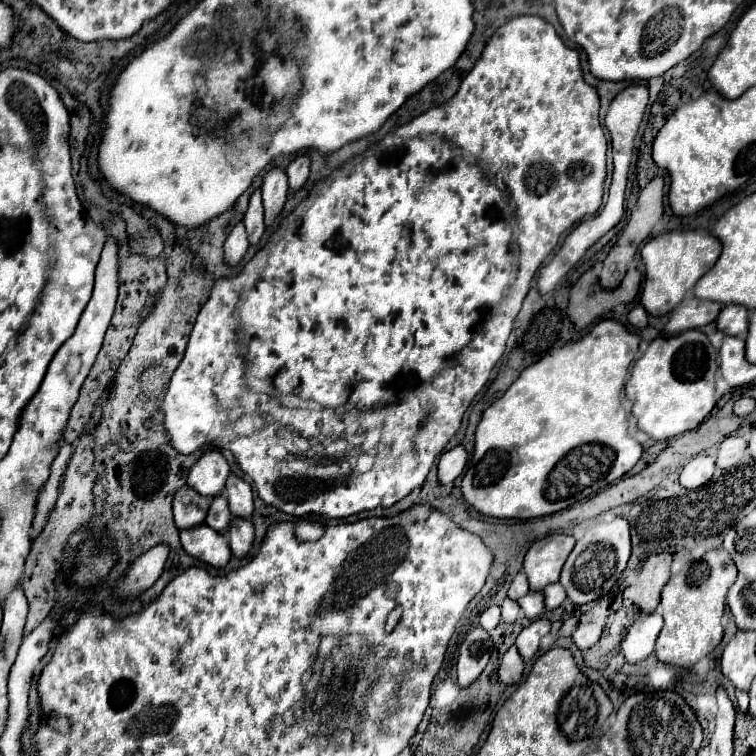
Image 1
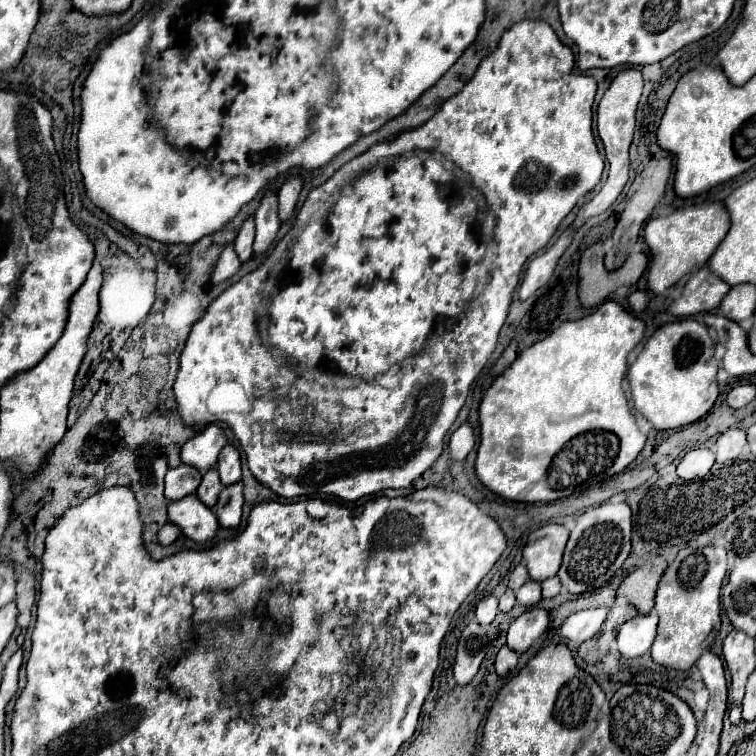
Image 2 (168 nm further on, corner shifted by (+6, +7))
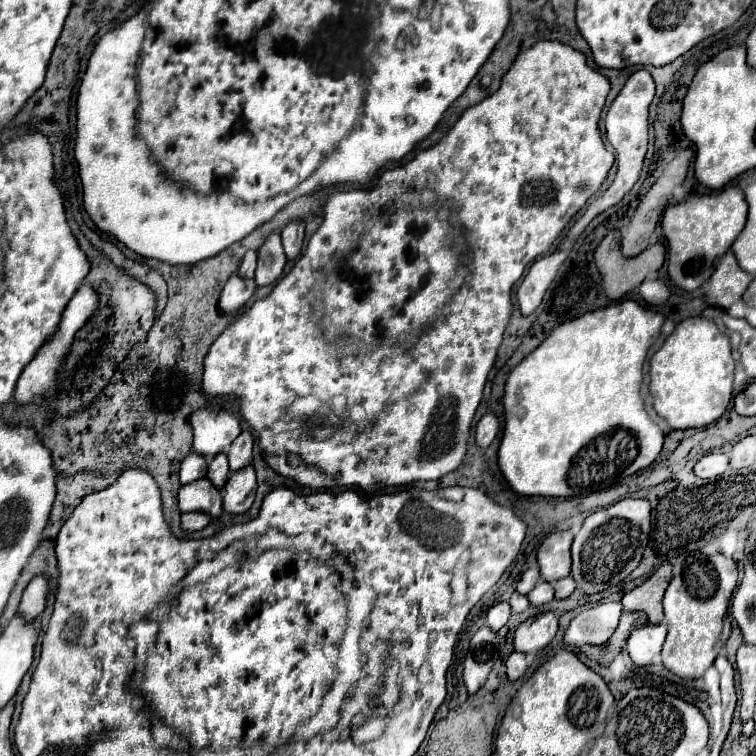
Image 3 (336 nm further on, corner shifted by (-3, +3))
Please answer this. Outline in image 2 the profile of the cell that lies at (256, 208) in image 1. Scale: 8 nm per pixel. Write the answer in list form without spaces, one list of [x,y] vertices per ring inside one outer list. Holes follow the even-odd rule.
[[[249,216],[243,224],[241,224],[241,230],[235,238],[235,250],[241,258],[241,262],[249,260],[251,254],[253,254],[253,236],[255,236],[255,222],[253,222],[253,216]]]

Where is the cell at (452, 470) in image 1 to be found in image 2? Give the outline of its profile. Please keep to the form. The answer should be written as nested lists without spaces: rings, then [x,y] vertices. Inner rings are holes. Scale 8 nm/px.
[[[469,424],[459,426],[449,438],[449,456],[453,460],[463,460],[475,446],[475,434]]]

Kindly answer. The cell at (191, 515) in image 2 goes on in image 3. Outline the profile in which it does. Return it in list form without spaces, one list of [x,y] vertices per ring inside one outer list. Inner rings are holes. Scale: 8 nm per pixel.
[[[208,478],[194,480],[180,486],[178,492],[180,512],[210,512],[218,518],[222,512],[222,490],[218,490]]]

